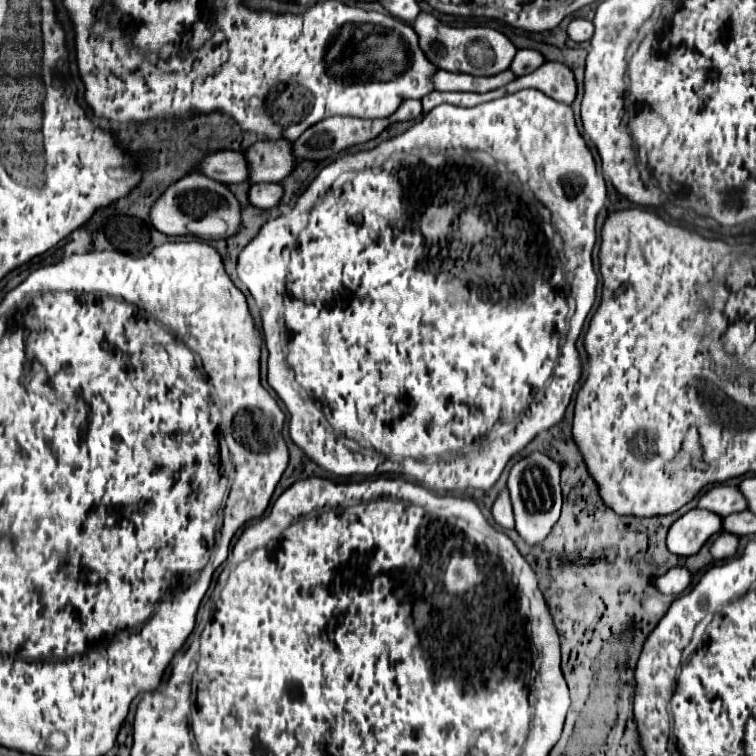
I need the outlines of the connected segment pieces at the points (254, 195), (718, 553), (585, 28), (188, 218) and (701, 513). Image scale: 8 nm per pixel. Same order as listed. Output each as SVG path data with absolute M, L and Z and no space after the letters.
M256 183L250 189L250 203L260 209L270 209L278 205L284 195L284 187L280 183Z
M722 533L714 545L712 545L712 557L714 559L730 559L736 555L738 551L738 543L740 543L740 537L738 535L732 535L732 533Z
M574 19L568 25L568 35L576 43L590 41L590 37L594 35L594 25L592 25L592 21L586 21L586 19Z
M198 173L186 175L184 179L170 185L164 191L164 195L154 203L154 207L150 211L152 225L166 235L190 235L192 233L190 223L200 221L202 217L210 215L210 217L224 219L228 225L226 235L232 237L232 235L236 235L236 231L240 231L240 203L234 197L234 193L232 195L230 193L232 191L224 183L208 179L206 175L198 175Z
M692 509L670 527L666 543L674 555L688 557L698 553L700 547L718 531L722 531L720 515L706 509Z

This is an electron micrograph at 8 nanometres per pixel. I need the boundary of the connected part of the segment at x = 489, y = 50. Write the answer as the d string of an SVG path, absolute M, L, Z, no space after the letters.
M428 13L418 15L418 19L414 21L414 29L420 37L420 47L426 53L426 57L440 69L454 71L454 73L468 73L474 77L498 75L502 71L510 69L510 63L518 51L510 43L510 39L506 35L502 35L500 31L494 31L488 27L456 29L456 27L448 27L448 25L440 23L434 15L428 15Z

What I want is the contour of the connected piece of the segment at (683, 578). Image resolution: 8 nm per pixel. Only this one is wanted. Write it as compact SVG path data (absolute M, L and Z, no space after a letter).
M674 567L670 569L666 575L662 575L658 581L656 581L656 587L666 593L666 595L678 595L682 593L688 585L690 585L692 577L690 577L690 571L686 567Z

